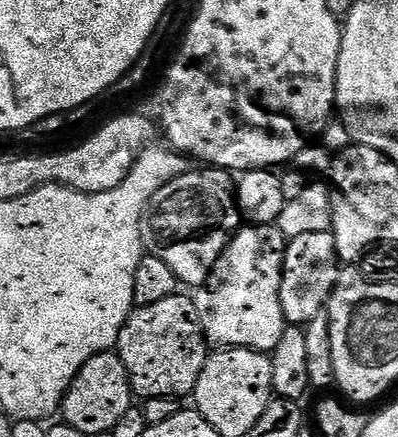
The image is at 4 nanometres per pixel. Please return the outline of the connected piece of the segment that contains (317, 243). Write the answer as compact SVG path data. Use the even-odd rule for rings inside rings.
M330 230L308 232L287 242L281 272L281 312L284 323L306 327L318 314L324 313L341 273L335 235Z

